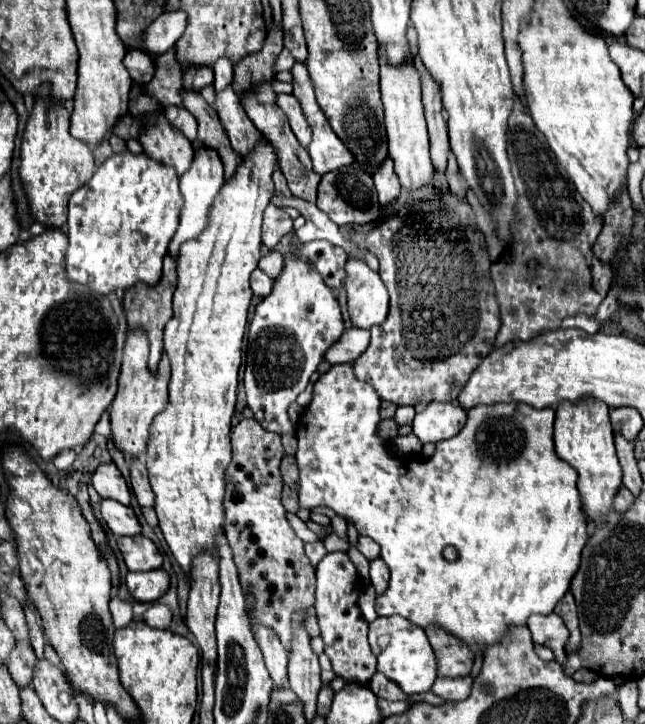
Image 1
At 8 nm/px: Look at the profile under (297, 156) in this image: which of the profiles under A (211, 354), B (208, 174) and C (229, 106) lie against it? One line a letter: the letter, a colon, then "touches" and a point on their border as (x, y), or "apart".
A: touches (273, 149)
B: apart
C: touches (250, 119)

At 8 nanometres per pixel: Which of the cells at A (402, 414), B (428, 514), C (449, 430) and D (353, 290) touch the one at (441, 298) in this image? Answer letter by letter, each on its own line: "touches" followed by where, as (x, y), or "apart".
A: touches (407, 404)
B: touches (366, 382)
C: touches (442, 401)
D: touches (388, 300)

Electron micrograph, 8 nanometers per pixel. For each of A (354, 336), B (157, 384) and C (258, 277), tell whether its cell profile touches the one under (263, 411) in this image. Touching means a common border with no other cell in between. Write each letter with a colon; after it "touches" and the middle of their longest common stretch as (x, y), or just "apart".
A: touches (334, 344)
B: apart
C: touches (270, 290)

